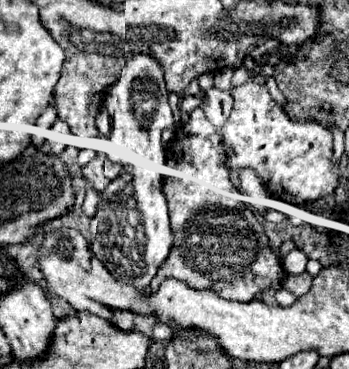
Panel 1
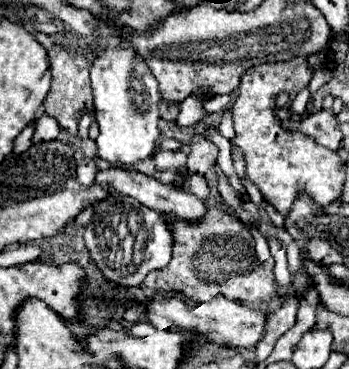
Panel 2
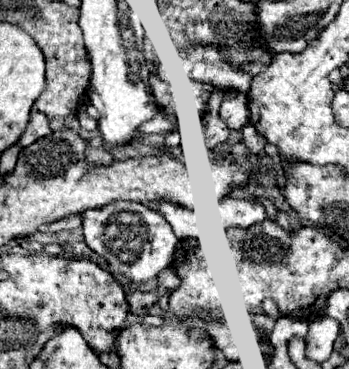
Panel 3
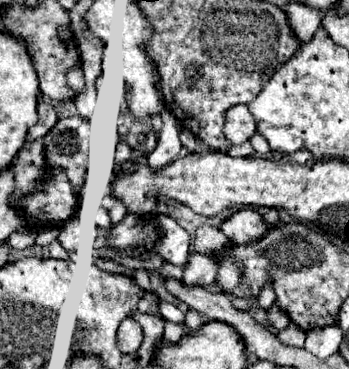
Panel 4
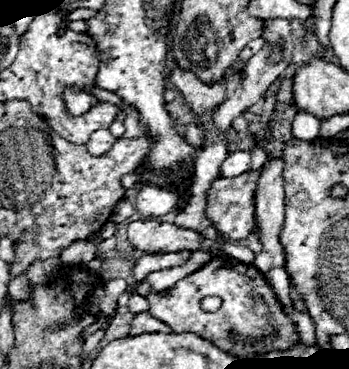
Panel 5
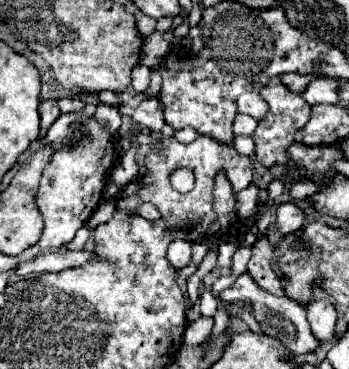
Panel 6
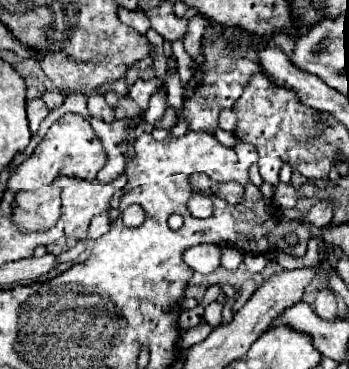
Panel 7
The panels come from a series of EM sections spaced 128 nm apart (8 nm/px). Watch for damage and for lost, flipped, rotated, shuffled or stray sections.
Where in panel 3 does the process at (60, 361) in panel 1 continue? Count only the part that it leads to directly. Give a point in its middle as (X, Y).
(158, 360)

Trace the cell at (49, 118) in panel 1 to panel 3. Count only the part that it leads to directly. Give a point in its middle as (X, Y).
(8, 160)

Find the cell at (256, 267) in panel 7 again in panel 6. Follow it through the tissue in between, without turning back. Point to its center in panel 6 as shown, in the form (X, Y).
(282, 319)

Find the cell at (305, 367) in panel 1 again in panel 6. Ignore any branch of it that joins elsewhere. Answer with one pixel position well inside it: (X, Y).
(322, 315)

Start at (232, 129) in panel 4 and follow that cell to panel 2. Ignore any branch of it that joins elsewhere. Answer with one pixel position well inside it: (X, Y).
(192, 111)

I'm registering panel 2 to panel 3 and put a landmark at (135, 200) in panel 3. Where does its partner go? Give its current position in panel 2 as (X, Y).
(135, 202)

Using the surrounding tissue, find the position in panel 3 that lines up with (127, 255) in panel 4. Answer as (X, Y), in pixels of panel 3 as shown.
(115, 256)

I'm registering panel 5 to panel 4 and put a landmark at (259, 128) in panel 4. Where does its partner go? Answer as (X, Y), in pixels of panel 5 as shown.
(97, 128)

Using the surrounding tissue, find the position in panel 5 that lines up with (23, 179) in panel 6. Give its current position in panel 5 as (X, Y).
(213, 331)

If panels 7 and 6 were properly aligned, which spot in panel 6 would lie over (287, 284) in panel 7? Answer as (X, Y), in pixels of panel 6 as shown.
(278, 286)

